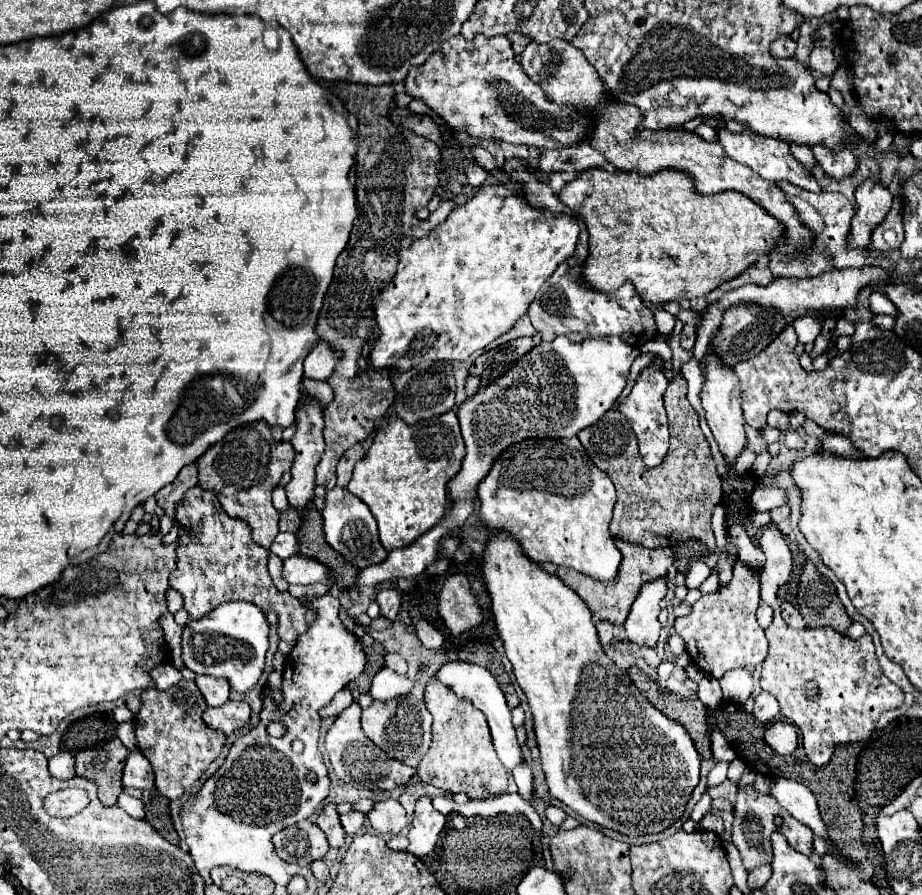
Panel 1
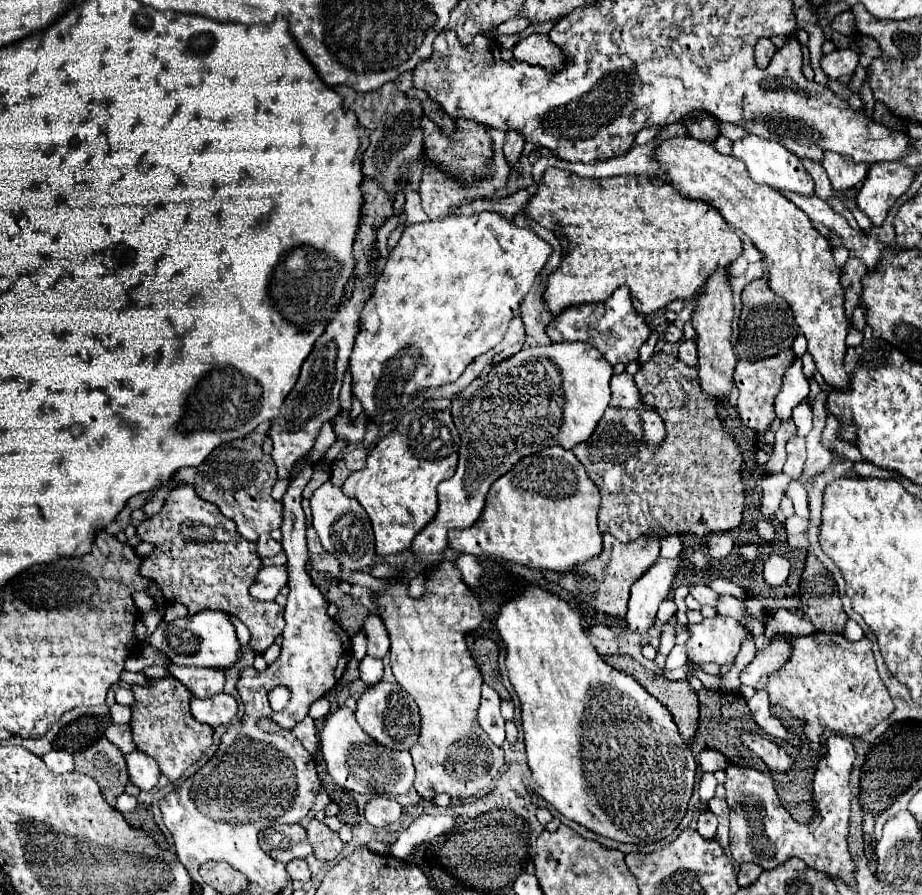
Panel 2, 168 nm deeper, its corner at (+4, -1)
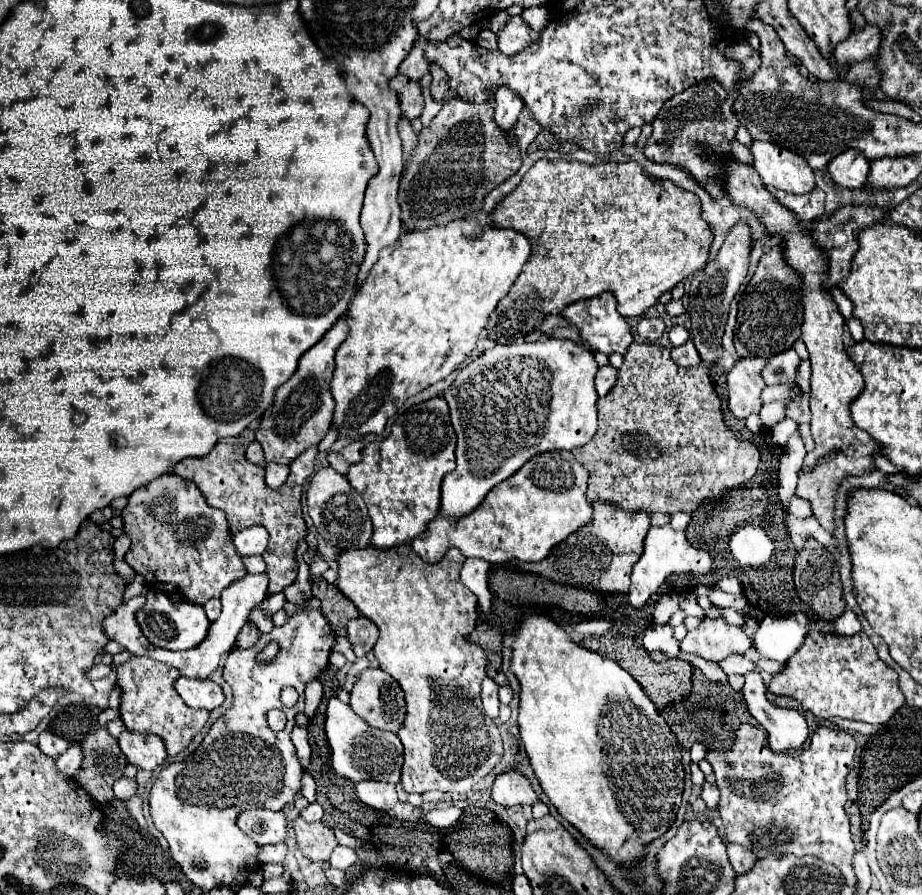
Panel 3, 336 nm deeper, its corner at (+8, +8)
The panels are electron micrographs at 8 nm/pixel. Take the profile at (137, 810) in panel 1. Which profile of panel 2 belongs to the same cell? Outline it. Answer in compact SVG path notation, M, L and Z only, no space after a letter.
M122 793L122 795L118 797L116 809L118 809L120 813L128 813L128 811L134 811L134 809L136 809L136 797L132 797L132 795L126 795L126 793Z

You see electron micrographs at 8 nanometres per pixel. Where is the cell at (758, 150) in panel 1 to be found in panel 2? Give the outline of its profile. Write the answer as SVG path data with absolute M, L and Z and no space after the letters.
M746 135L744 139L734 141L734 157L738 157L740 161L746 163L750 177L756 183L764 183L770 185L778 191L794 191L800 195L814 195L814 181L810 177L810 173L806 171L806 167L802 165L802 161L792 155L790 151L786 151L780 143L768 141L768 139L758 139L758 135Z

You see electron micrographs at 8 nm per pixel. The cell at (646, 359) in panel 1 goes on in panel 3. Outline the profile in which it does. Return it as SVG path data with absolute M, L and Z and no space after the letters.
M672 326L668 336L670 336L672 346L680 346L680 344L684 344L688 340L688 330L684 326Z

